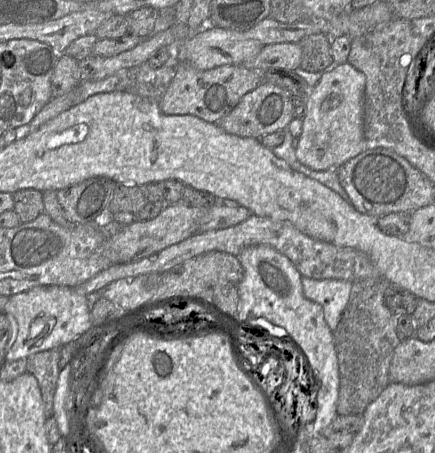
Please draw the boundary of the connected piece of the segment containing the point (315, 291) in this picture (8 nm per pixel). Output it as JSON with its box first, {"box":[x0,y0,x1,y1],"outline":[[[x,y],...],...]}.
{"box":[301,276,352,332],"outline":[[[301,276],[301,283],[304,296],[322,307],[326,324],[332,332],[335,331],[347,305],[352,282],[314,280]]]}

